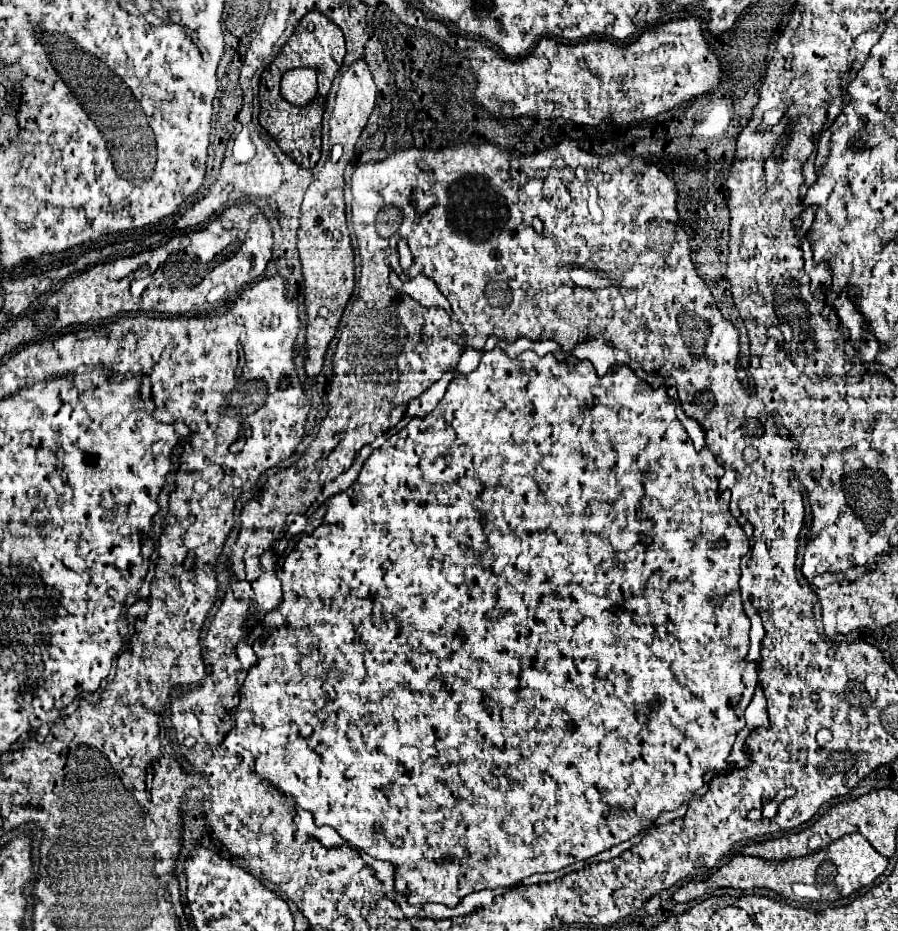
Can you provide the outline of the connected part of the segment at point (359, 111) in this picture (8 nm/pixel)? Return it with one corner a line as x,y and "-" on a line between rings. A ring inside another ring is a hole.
355,61
343,75
341,75
341,85
337,91
337,101
335,101
335,109
329,117
329,143
341,143
343,151
355,151
355,143
375,107
375,97
377,97
377,87
373,83
371,71
365,65
365,61

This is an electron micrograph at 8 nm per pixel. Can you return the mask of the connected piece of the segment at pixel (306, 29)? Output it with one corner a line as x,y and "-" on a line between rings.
313,11
313,13
305,15
305,17
299,21
299,25
297,25
295,31
293,31
293,35
289,37
289,41
287,41
285,47
283,47
281,57
283,57
285,61
299,61
299,63
295,63
295,65
299,65
299,67
307,67
307,61
311,61
311,69
315,69
315,71
319,73
319,77
321,77
321,89
329,91
329,85
331,85
333,77
337,75
337,71
339,71
341,65
343,65
345,39
343,39
341,29
339,29
333,21
329,21
329,19
327,19
323,13
319,13
319,11

